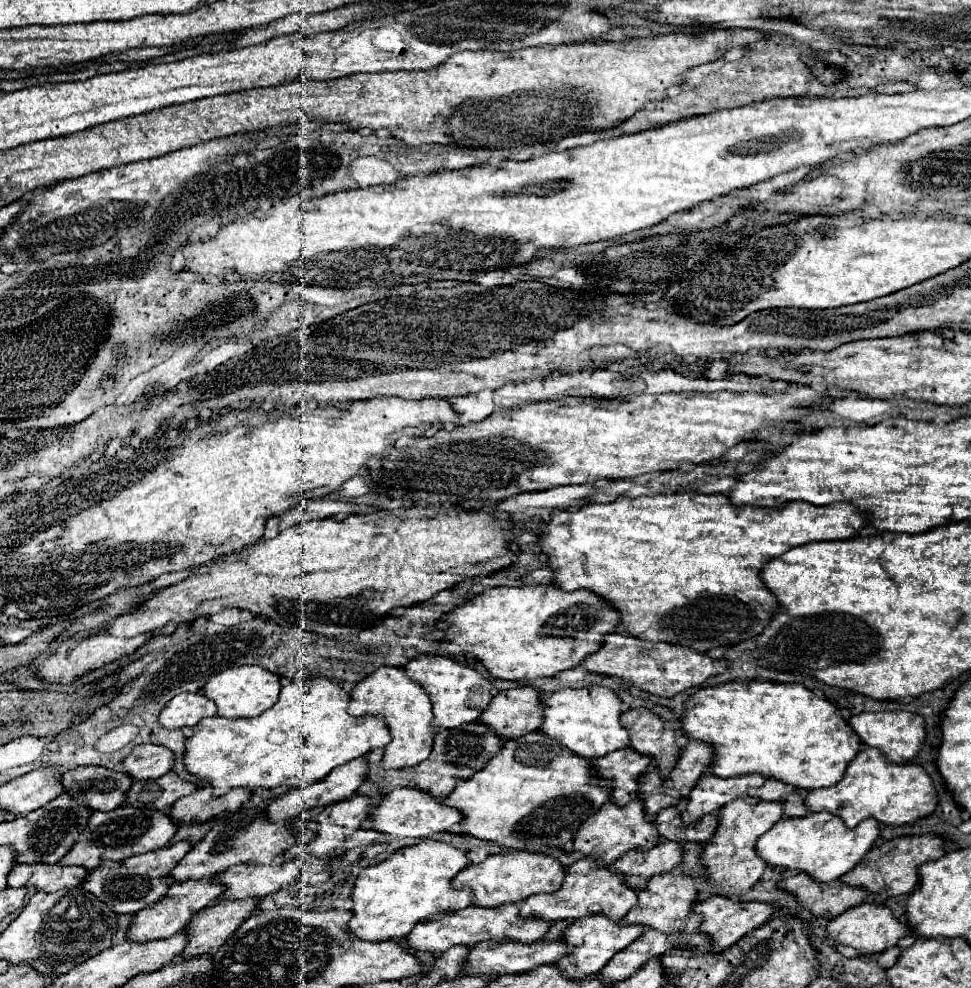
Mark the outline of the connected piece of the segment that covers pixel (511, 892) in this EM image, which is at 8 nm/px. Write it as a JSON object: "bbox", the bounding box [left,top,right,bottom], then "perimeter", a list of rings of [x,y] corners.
{"bbox":[453,851,565,907],"perimeter":[[[505,851],[491,855],[481,863],[471,863],[459,871],[453,879],[453,887],[471,887],[475,893],[473,903],[481,907],[497,907],[501,903],[517,903],[535,893],[553,893],[563,885],[565,867],[551,855],[527,853],[527,851]]]}

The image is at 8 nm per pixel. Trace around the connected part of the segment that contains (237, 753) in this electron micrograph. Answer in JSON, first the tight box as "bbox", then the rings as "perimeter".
{"bbox":[185,675,391,795],"perimeter":[[[315,675],[305,679],[303,683],[291,681],[281,687],[279,701],[257,715],[255,719],[227,719],[227,717],[205,717],[197,723],[195,735],[187,739],[187,755],[185,767],[189,773],[207,779],[213,785],[215,795],[225,795],[233,787],[245,787],[255,791],[259,787],[275,789],[281,785],[289,787],[307,787],[327,777],[331,769],[349,763],[377,747],[385,747],[391,741],[391,733],[383,727],[383,719],[375,719],[375,715],[363,715],[363,719],[355,719],[347,713],[349,707],[349,691],[343,689],[343,683],[333,681],[323,675]]]}

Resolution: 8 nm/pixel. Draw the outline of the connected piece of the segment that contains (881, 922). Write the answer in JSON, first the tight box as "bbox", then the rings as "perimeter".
{"bbox":[827,903,913,955],"perimeter":[[[863,903],[863,905],[855,905],[851,909],[847,909],[843,915],[835,917],[829,925],[827,925],[827,935],[835,945],[851,945],[855,947],[861,955],[871,955],[871,953],[881,953],[889,947],[893,947],[901,937],[907,937],[913,933],[913,927],[909,927],[907,923],[901,923],[893,911],[885,905],[877,905],[877,903]]]}

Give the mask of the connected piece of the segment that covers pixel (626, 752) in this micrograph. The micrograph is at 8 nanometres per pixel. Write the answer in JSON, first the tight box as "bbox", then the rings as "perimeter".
{"bbox":[593,747,653,807],"perimeter":[[[625,747],[595,759],[593,767],[597,775],[601,775],[603,779],[615,781],[611,797],[613,797],[613,803],[623,807],[625,803],[637,797],[635,791],[639,789],[639,779],[651,763],[653,759],[649,755],[639,755],[635,749]]]}

